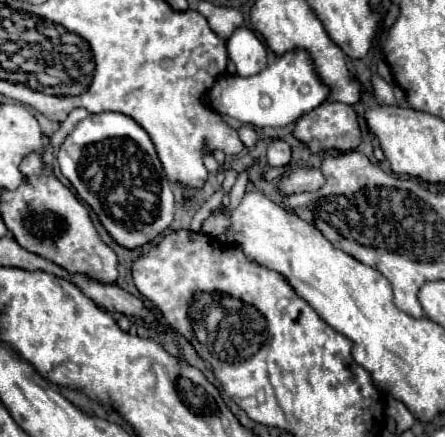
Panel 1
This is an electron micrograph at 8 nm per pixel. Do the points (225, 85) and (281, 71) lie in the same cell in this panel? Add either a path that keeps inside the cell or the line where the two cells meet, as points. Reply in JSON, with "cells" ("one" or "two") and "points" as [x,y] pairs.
{"cells":"one","points":[[272,76],[279,70]]}

